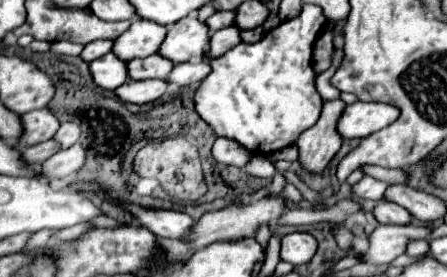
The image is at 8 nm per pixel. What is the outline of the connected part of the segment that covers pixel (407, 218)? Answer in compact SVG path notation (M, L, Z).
M379 202L373 214L381 224L401 224L403 226L403 224L411 224L413 220L413 216L395 202Z

